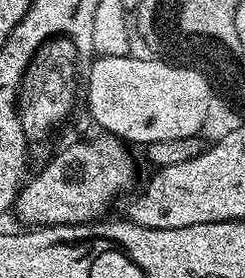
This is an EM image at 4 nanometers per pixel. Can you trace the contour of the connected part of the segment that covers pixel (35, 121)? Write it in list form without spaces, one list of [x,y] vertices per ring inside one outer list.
[[[63,36],[47,39],[38,47],[37,53],[30,59],[23,74],[22,85],[17,96],[17,106],[20,110],[22,131],[28,142],[35,144],[45,140],[53,127],[62,123],[70,116],[76,106],[77,85],[80,86],[78,47],[74,40]]]

